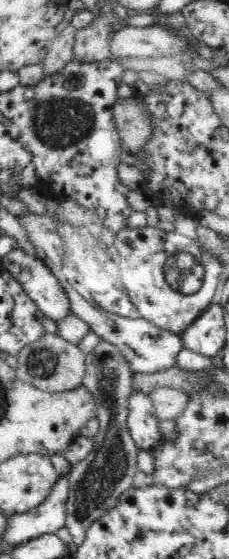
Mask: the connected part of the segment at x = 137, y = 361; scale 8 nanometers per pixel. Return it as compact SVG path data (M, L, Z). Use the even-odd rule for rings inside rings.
M97 306L96 311L87 307L76 310L75 315L86 321L91 328L93 338L101 338L115 345L126 358L133 373L152 373L177 365L177 355L184 348L179 334L162 330L160 327L138 316L123 317L117 314L102 312Z

